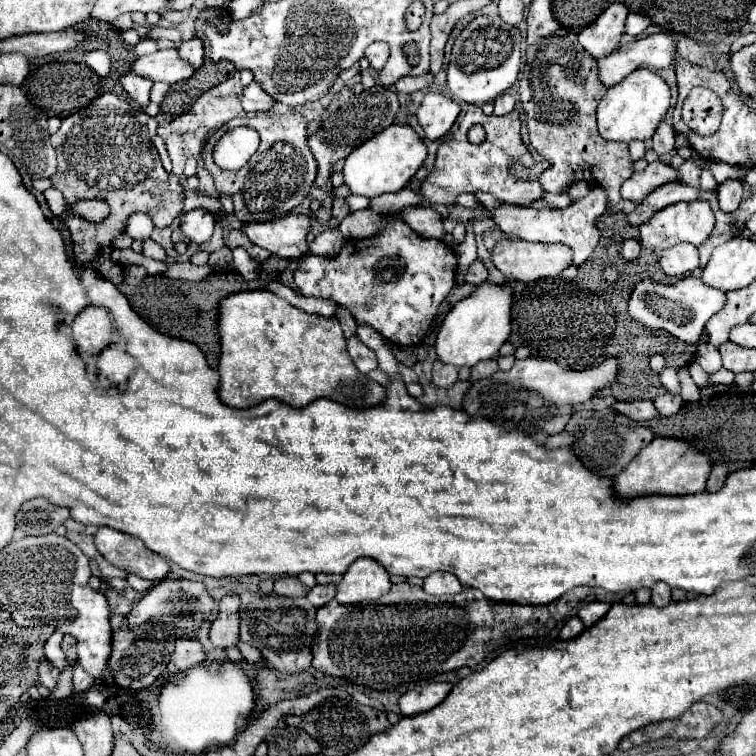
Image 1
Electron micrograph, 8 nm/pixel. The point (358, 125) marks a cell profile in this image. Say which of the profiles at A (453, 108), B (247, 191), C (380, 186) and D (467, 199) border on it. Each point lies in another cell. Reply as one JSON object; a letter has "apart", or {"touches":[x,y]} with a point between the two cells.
{"A":"apart","B":{"touches":[313,157]},"C":{"touches":[371,138]},"D":"apart"}

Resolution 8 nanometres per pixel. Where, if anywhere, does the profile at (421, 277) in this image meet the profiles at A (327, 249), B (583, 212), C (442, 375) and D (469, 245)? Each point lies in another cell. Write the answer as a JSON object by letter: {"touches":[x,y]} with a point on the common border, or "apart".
{"A":{"touches":[327,256]},"B":"apart","C":"apart","D":{"touches":[457,264]}}

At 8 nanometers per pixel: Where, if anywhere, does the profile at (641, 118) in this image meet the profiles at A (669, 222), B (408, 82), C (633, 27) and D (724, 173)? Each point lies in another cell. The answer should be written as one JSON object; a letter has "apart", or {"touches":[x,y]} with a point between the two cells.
{"A":"apart","B":"apart","C":"apart","D":"apart"}

